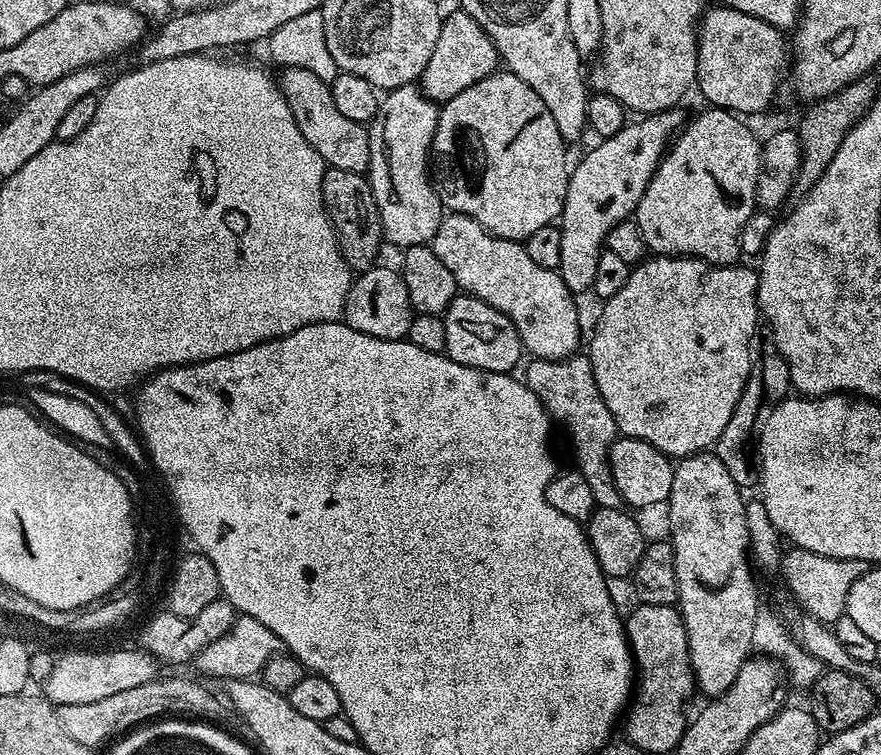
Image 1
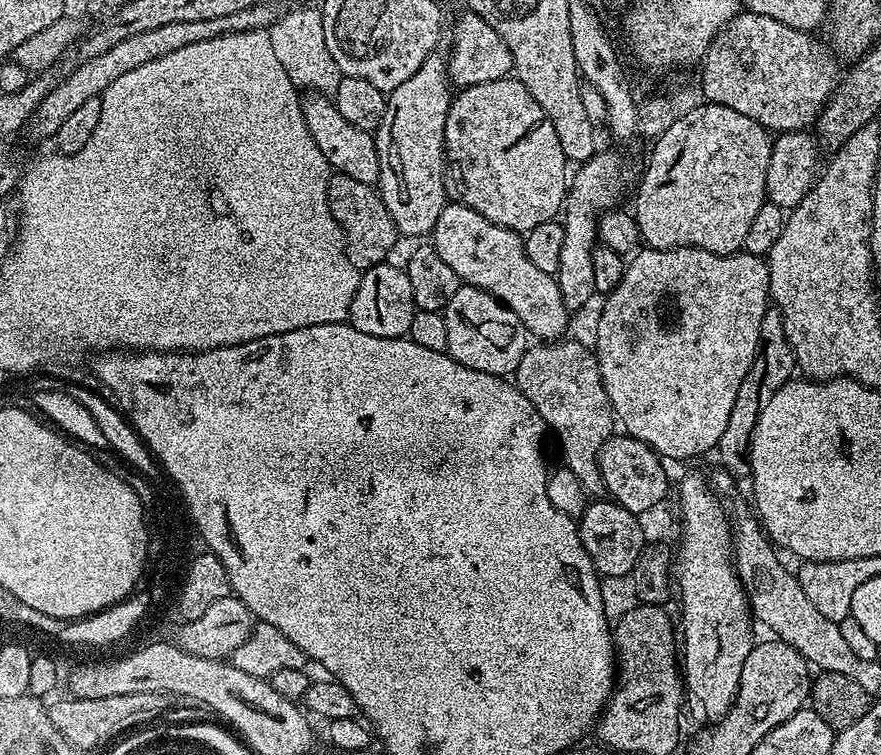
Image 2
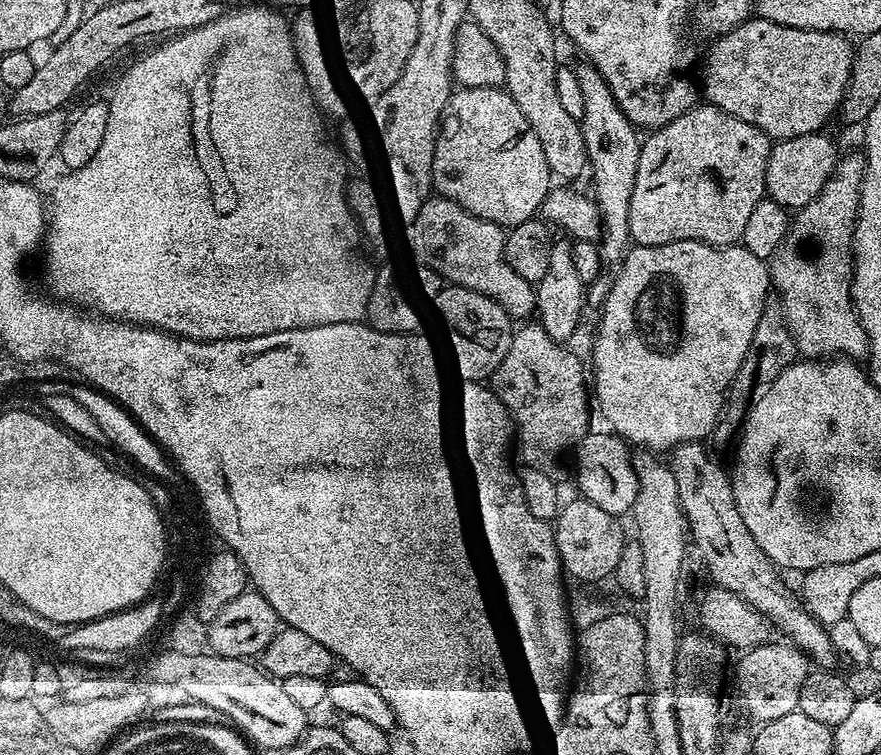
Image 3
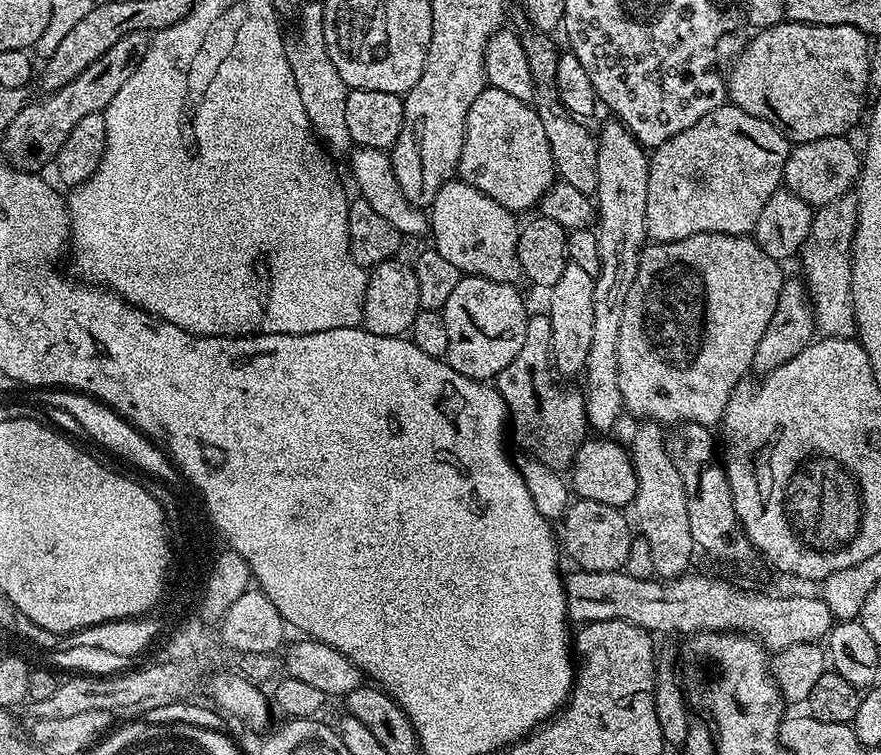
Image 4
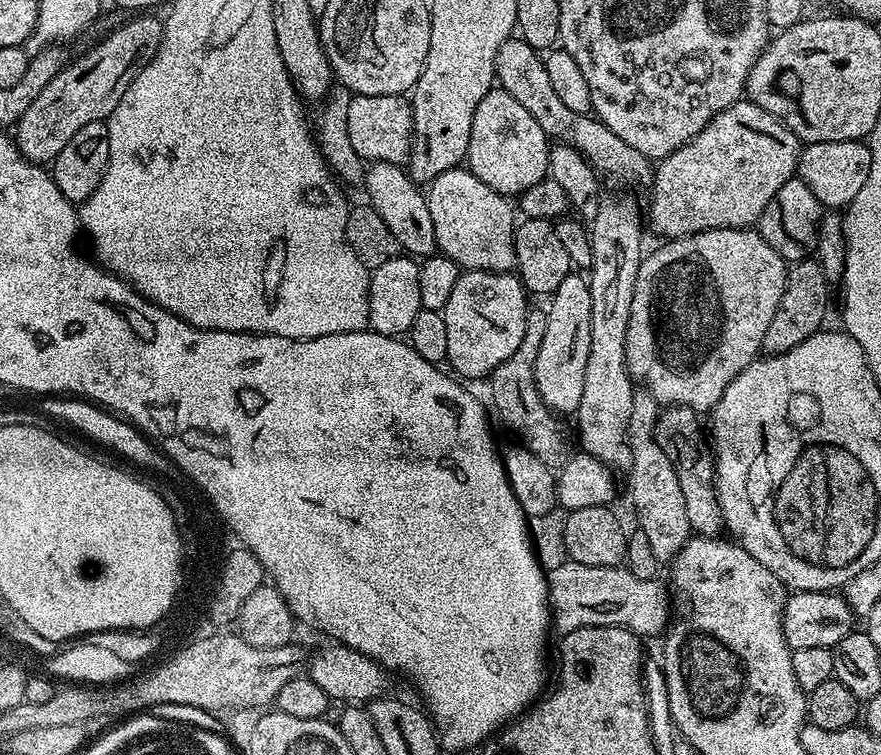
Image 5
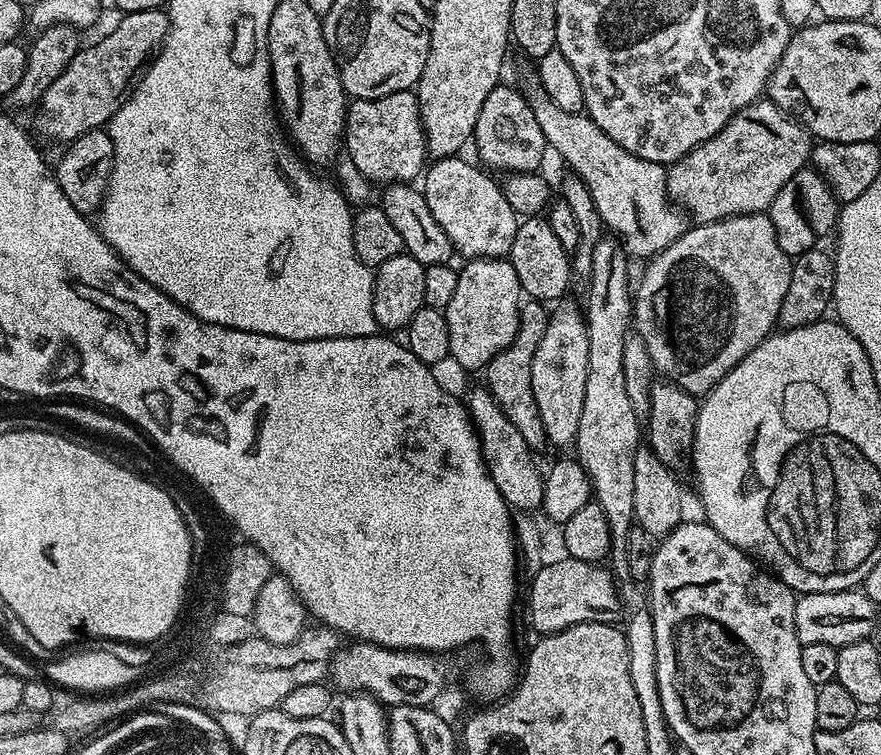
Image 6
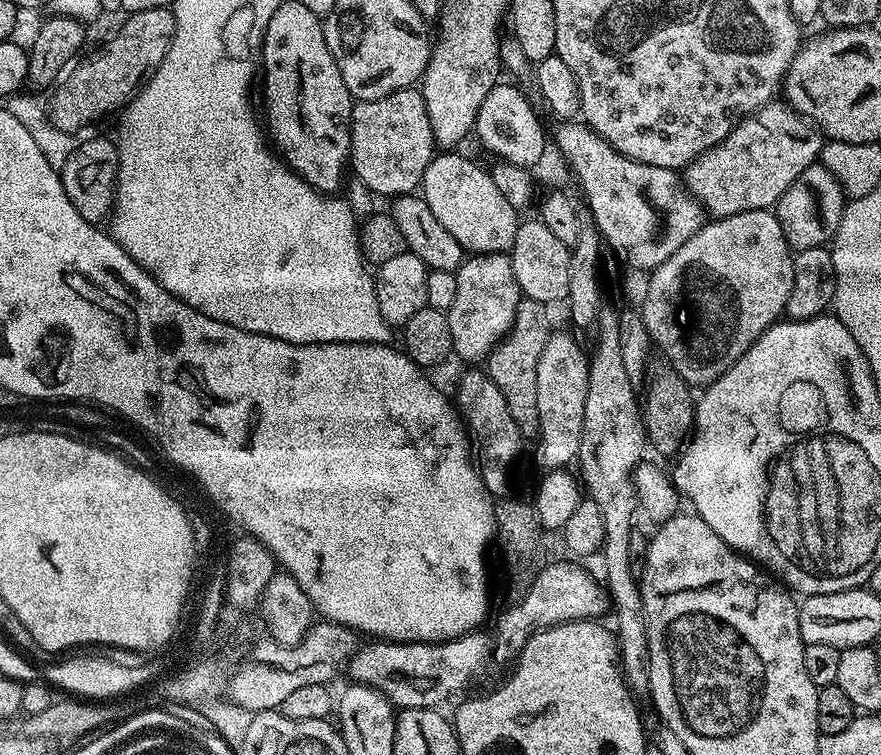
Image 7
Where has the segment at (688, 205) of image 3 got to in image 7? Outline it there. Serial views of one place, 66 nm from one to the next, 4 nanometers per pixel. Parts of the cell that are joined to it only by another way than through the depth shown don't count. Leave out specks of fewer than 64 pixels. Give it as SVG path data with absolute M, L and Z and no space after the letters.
M766 104L740 120L722 142L688 165L686 183L689 191L716 218L746 210L771 209L786 194L794 178L819 161L825 143L820 129L791 104Z

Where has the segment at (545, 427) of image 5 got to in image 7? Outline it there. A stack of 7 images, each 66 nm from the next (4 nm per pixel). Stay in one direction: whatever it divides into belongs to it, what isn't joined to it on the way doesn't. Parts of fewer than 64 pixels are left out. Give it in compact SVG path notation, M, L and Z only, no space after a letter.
M521 298L514 314L512 328L492 347L486 357L488 376L506 398L511 417L520 427L524 438L535 437L538 432L538 358L542 358L542 350L546 350L546 342L553 335L548 312L549 305Z

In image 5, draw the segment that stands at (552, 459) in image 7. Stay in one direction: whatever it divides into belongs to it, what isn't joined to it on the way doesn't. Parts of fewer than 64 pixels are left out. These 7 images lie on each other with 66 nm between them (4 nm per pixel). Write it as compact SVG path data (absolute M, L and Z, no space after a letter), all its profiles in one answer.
M569 274L558 290L550 293L546 305L546 334L542 334L542 346L538 346L538 358L534 362L534 378L542 402L553 414L575 414L582 402L582 382L586 379L586 358L590 358L590 314L592 313L592 289L589 281L580 274Z

